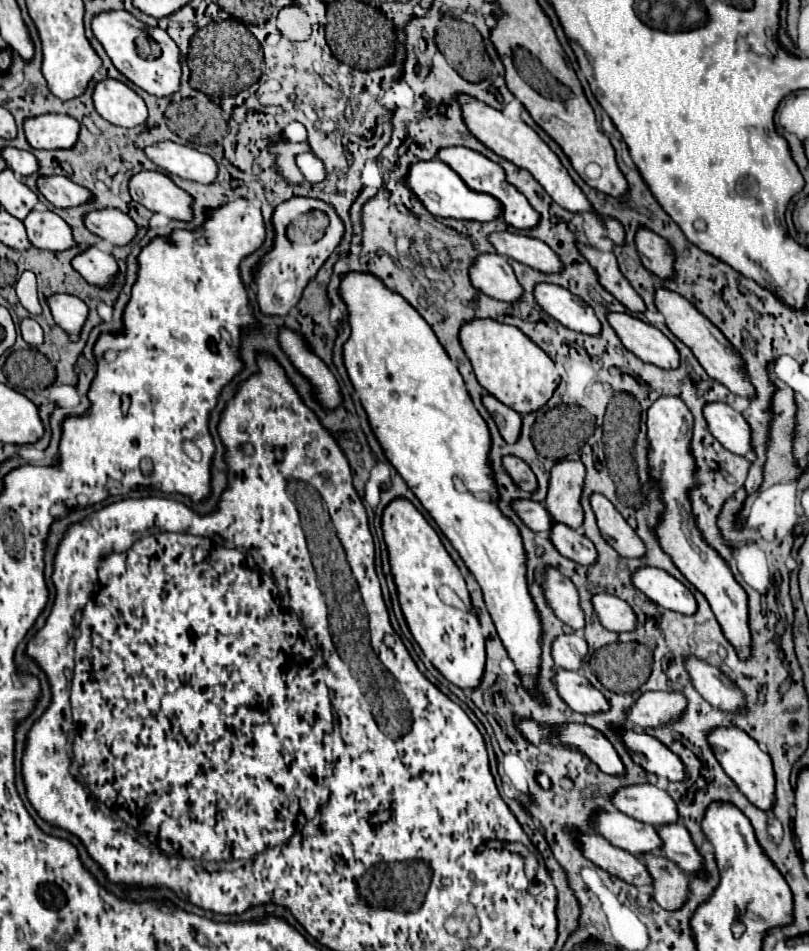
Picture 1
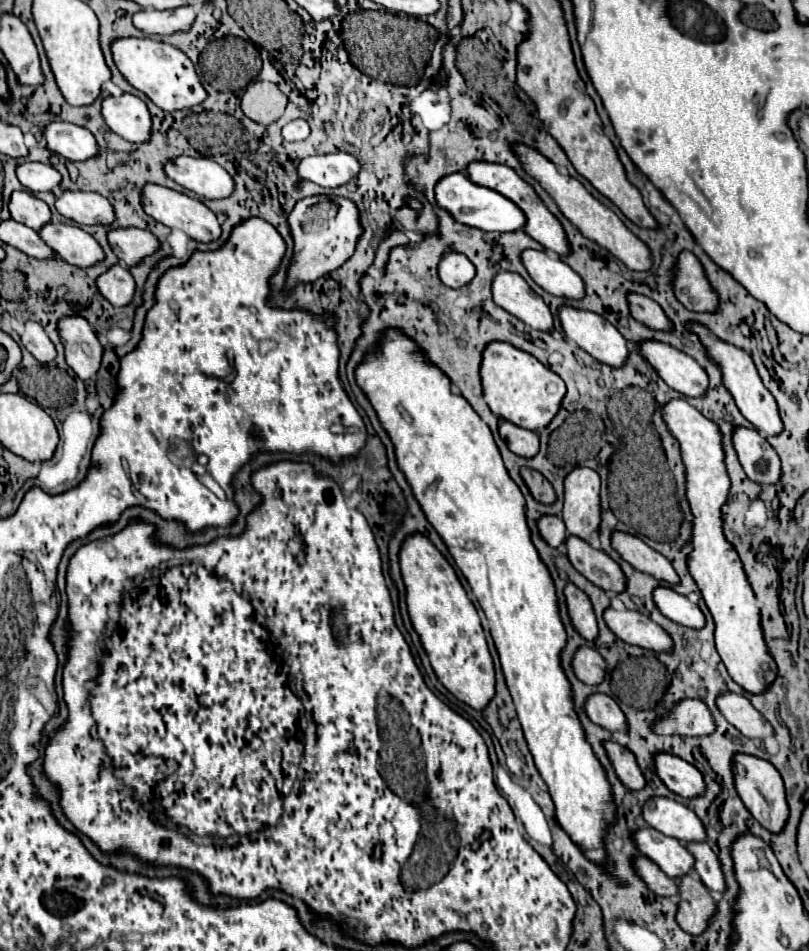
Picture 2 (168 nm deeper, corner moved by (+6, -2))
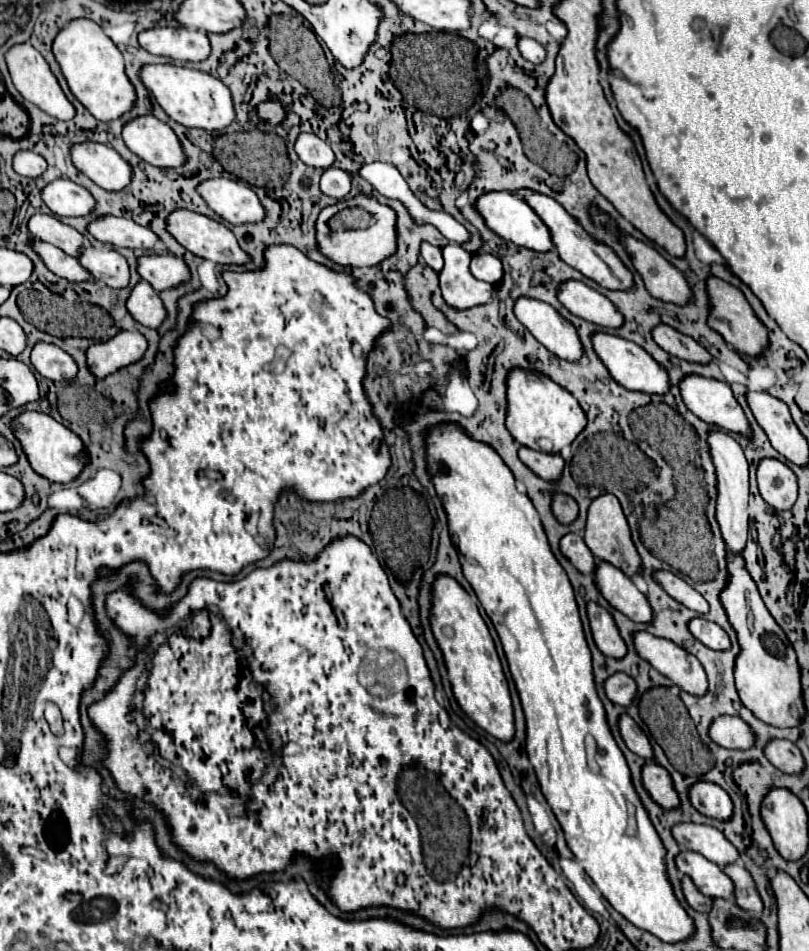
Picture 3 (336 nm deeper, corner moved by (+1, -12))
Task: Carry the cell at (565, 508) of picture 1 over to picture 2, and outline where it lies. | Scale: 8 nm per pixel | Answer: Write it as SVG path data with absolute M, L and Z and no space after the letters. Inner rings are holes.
M576 467L564 481L566 485L566 499L564 499L564 523L570 535L580 539L590 539L592 533L600 531L602 521L602 507L600 507L600 475L588 467Z

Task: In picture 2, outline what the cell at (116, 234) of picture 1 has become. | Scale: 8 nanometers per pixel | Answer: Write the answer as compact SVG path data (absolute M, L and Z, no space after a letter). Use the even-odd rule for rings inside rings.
M110 229L110 245L120 261L128 267L140 265L144 257L150 257L160 249L160 241L144 229Z

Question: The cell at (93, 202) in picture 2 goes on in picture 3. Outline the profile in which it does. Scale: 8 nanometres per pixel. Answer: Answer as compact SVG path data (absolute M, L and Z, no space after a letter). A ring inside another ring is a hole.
M103 215L87 225L87 231L103 243L111 243L115 247L131 247L131 249L153 249L157 235L147 229L137 225L131 219L125 217L113 217L113 215Z

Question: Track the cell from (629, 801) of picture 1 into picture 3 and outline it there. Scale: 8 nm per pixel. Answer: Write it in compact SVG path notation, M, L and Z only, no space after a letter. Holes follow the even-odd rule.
M677 823L671 829L673 839L681 849L691 849L701 853L705 859L713 861L715 865L733 863L739 855L737 849L723 837L723 833L711 825L699 823Z

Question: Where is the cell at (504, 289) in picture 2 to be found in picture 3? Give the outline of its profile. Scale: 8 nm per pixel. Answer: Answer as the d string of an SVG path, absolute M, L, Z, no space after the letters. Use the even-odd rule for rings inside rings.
M519 297L513 305L513 313L527 327L527 331L559 359L581 359L583 347L575 327L551 305L531 297Z

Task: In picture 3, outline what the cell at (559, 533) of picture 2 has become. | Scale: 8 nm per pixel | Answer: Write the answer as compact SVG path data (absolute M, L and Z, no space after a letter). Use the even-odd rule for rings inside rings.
M575 533L563 535L561 541L559 541L559 549L571 561L571 565L575 569L579 569L581 573L593 573L593 569L595 569L595 557L589 551L589 547L585 545L581 535L575 535Z

